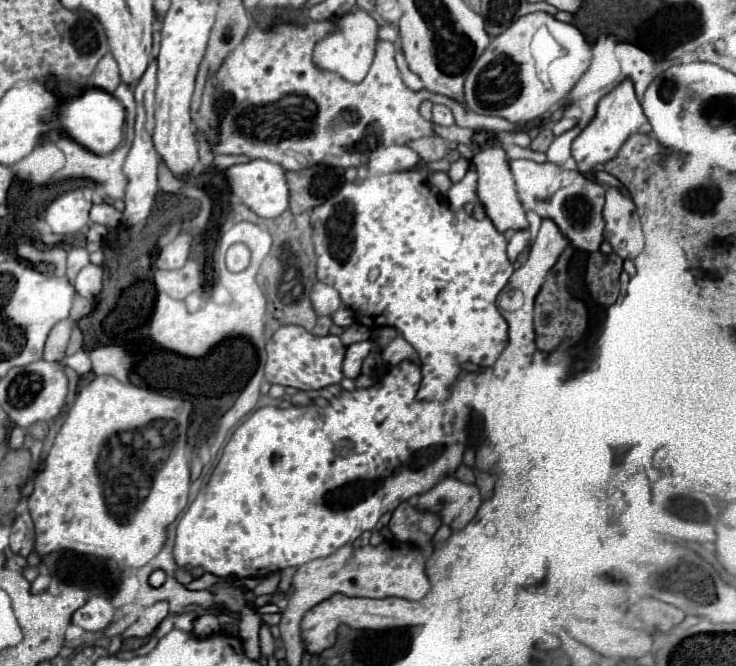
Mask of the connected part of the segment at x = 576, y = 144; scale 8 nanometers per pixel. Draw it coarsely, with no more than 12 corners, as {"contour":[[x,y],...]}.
{"contour":[[630,78],[596,106],[572,142],[590,176],[648,118]]}

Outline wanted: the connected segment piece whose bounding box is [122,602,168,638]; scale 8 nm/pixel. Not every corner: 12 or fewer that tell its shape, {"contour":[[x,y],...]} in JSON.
{"contour":[[156,602],[124,630],[124,638],[144,638],[168,614],[166,602]]}

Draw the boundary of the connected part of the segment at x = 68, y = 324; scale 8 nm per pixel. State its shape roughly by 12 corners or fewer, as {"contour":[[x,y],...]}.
{"contour":[[72,320],[50,330],[44,360],[60,362],[66,356]]}

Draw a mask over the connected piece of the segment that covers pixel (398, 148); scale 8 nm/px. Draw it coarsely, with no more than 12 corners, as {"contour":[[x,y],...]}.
{"contour":[[408,144],[388,146],[370,172],[400,172],[418,164]]}

